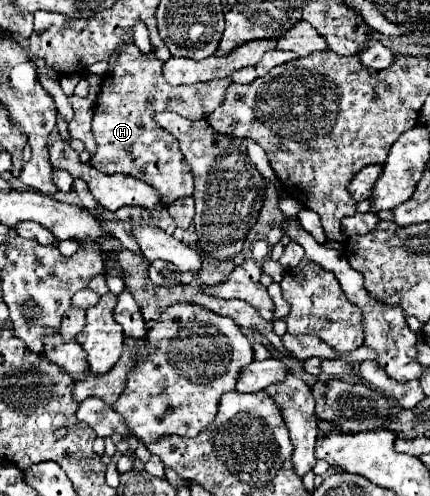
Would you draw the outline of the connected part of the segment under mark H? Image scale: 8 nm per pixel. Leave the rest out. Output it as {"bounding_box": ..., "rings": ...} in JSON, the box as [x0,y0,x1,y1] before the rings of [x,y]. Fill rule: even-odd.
{"bounding_box":[90,40,232,204],"rings":[[[128,40],[124,48],[120,48],[118,62],[100,82],[92,118],[92,132],[98,152],[92,156],[90,164],[104,174],[128,174],[144,180],[146,184],[160,190],[166,204],[176,202],[176,198],[192,196],[192,172],[180,154],[178,142],[164,128],[156,126],[152,114],[168,110],[190,120],[208,118],[208,114],[212,114],[212,110],[224,102],[224,94],[230,84],[232,78],[226,76],[214,78],[212,82],[172,86],[162,76],[162,62],[152,52],[140,52],[134,40]]]}

